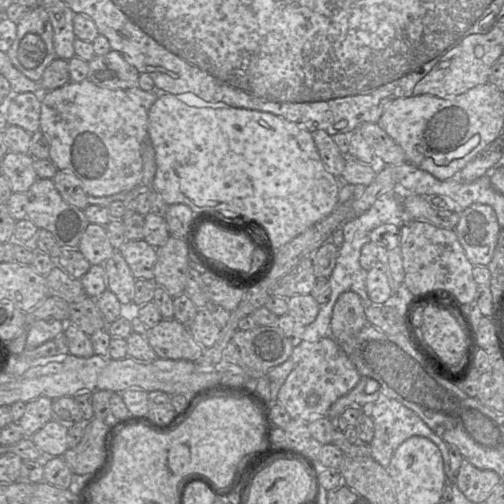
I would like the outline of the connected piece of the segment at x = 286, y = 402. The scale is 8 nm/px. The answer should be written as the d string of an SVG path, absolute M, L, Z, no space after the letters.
M331 336L315 343L297 366L291 371L281 386L277 402L294 420L309 422L314 418L327 417L330 407L342 396L351 391L359 382L359 373Z

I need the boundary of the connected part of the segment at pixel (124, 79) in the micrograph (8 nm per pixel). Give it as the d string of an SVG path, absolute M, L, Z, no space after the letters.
M118 51L95 55L88 64L87 79L100 87L126 90L138 86L140 72Z

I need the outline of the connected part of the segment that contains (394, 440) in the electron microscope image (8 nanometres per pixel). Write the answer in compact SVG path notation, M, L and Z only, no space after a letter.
M380 399L376 401L369 408L369 415L371 416L374 424L374 437L369 444L370 456L384 468L389 466L391 458L398 446L412 436L425 437L437 446L435 441L431 439L433 438L433 431L423 422L423 420L418 415L416 415L412 410L408 409L395 399Z

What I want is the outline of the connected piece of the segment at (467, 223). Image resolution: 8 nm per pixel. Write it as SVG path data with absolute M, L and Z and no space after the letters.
M472 204L460 210L454 229L467 259L473 266L488 266L500 233L494 209L484 204Z

